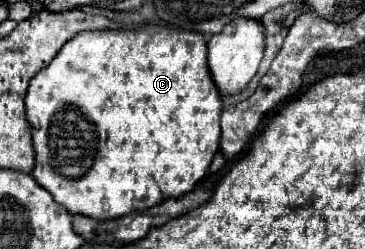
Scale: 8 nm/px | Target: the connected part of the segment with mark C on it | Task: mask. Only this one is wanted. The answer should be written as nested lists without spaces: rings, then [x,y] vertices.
[[[156,25],[138,29],[138,31],[128,31],[128,29],[84,31],[82,35],[76,35],[74,39],[70,39],[70,43],[62,47],[62,51],[52,59],[52,63],[32,77],[24,101],[26,101],[26,121],[30,123],[32,145],[36,151],[32,177],[40,187],[50,191],[54,201],[62,205],[70,215],[86,215],[98,221],[106,221],[106,219],[124,217],[132,211],[150,209],[172,197],[174,199],[182,197],[190,193],[196,187],[196,183],[204,177],[206,169],[212,163],[212,157],[218,151],[222,99],[218,99],[218,91],[214,91],[210,83],[210,73],[206,71],[206,39],[200,33],[170,31]]]

